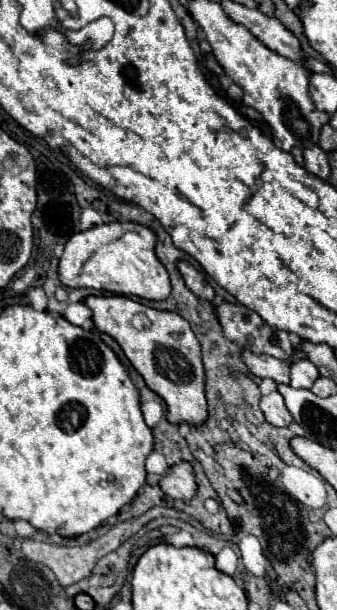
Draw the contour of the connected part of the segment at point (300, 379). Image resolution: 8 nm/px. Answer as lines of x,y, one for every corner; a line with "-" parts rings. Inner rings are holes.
306,358
294,360
292,362
292,372
290,372
290,386
292,388
310,388
318,380
318,370
308,362

